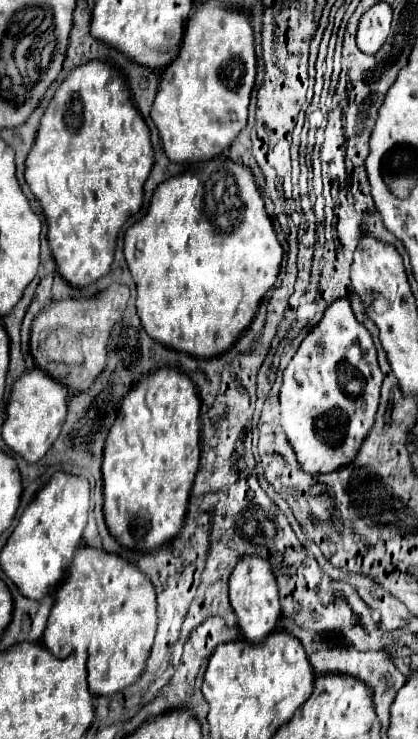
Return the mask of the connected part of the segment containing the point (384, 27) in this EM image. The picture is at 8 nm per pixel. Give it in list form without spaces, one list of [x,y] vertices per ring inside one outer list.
[[[375,3],[361,19],[357,31],[357,45],[363,53],[375,55],[387,39],[391,27],[391,7],[389,3]]]

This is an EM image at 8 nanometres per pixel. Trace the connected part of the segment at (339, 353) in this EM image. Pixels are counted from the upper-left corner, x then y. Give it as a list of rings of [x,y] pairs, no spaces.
[[[337,299],[283,371],[281,425],[305,473],[331,473],[355,459],[375,423],[381,381],[371,333],[355,319],[349,299]]]

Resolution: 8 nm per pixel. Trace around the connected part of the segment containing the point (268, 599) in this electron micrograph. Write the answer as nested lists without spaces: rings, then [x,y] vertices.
[[[243,557],[237,563],[229,579],[229,599],[245,639],[249,639],[251,643],[261,643],[263,639],[267,639],[267,635],[271,635],[271,631],[275,631],[277,621],[281,617],[281,605],[279,605],[277,581],[267,559]]]

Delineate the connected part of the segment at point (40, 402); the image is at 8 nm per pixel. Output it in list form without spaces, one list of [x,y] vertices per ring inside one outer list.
[[[37,367],[27,371],[13,387],[11,403],[7,405],[7,419],[3,423],[5,443],[19,453],[27,463],[37,463],[59,437],[67,415],[67,387],[59,387],[45,371]]]

